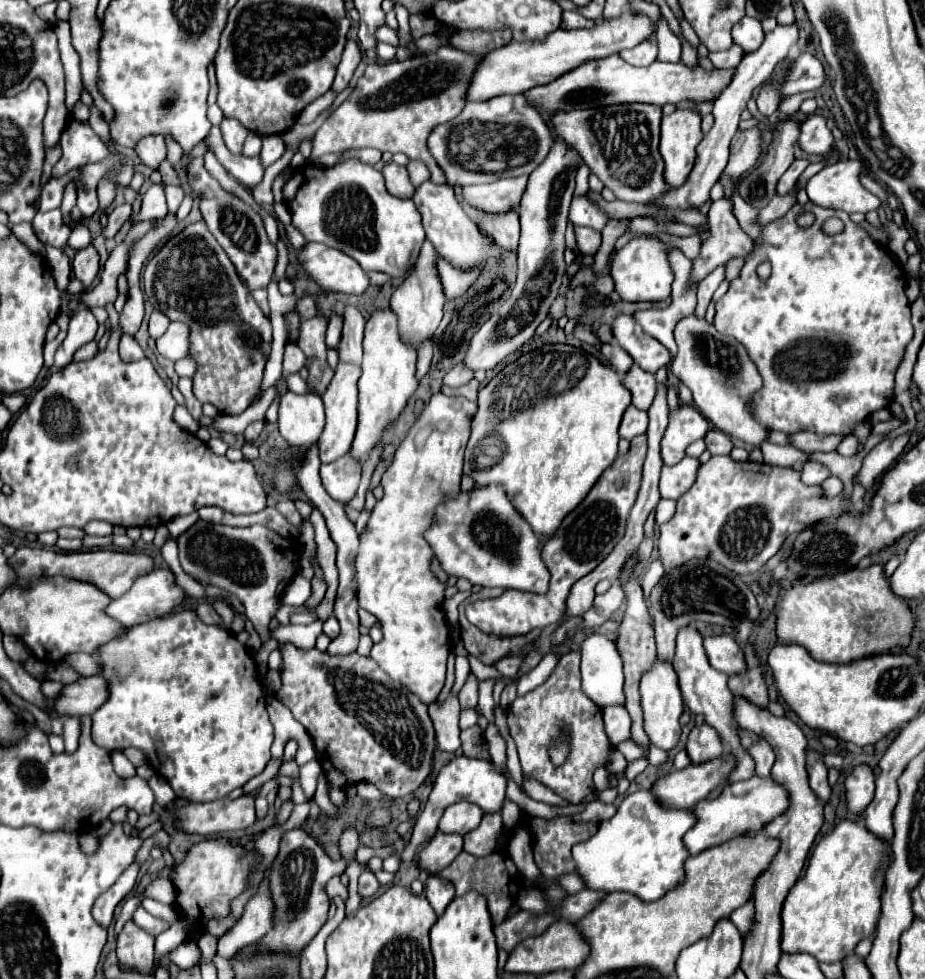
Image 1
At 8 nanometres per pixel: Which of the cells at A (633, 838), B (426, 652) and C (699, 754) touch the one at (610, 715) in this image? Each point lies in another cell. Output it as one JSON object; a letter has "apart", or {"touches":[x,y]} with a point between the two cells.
{"A":"apart","B":"apart","C":"apart"}

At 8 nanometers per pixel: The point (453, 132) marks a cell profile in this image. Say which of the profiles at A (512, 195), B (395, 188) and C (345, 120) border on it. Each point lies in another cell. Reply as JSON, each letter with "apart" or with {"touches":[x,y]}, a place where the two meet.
{"A":{"touches":[494,181]},"B":"apart","C":{"touches":[429,150]}}

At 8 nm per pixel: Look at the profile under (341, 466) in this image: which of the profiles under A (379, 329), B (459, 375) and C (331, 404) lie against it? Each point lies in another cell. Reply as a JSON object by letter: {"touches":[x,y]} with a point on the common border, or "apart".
{"A":{"touches":[354,458]},"B":"apart","C":{"touches":[334,459]}}

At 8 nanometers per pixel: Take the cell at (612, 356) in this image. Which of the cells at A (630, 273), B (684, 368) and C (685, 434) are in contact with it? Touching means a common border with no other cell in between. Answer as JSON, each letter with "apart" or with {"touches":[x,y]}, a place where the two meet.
{"A":"apart","B":"apart","C":"apart"}

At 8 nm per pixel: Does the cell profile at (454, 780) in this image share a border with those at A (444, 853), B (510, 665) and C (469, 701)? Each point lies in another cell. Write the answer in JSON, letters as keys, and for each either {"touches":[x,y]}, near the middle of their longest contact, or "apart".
{"A":{"touches":[424,844]},"B":"apart","C":"apart"}

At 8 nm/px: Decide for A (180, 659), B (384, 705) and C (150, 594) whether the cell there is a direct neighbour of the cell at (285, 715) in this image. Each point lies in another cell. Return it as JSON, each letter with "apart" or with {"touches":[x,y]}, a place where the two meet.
{"A":{"touches":[271,725]},"B":{"touches":[299,723]},"C":"apart"}

